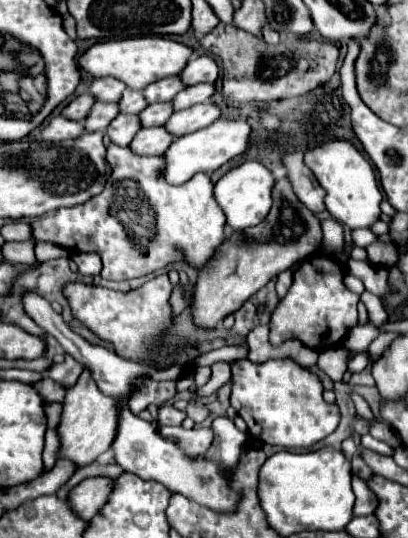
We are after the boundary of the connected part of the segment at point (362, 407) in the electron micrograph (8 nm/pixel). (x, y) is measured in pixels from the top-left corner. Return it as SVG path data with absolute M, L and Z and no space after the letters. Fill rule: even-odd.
M352 392L351 398L354 401L356 412L358 412L360 416L370 421L376 420L367 402L361 396Z

